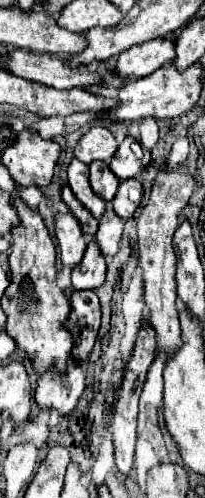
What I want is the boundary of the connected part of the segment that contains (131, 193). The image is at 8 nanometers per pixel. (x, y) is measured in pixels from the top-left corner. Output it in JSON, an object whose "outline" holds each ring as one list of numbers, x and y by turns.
{"outline":[[137,179,121,181,119,191,117,191,115,199,111,201,111,203,113,203,113,211,115,211,123,221,127,221,127,219,133,217,133,213,137,211,141,199,143,199,143,185,141,185]]}

